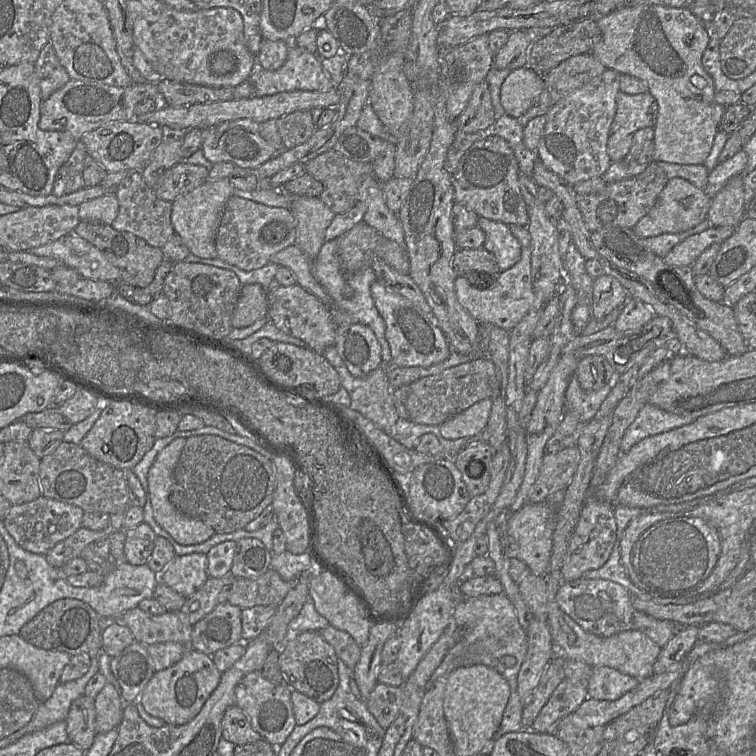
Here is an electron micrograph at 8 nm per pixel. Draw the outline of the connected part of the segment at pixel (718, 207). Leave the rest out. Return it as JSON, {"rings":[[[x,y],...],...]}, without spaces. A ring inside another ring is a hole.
{"rings":[[[743,173],[733,177],[712,198],[707,221],[713,227],[736,227],[744,216]]]}

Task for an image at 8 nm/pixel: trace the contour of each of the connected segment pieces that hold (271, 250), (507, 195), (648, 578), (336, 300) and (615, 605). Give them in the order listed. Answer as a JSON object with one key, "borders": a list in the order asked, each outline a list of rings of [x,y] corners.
{"borders":[[[[236,195],[227,201],[215,237],[217,258],[245,271],[267,265],[274,254],[295,243],[296,218],[289,208],[271,207]]],[[[497,135],[487,136],[465,152],[452,174],[454,201],[473,210],[479,217],[527,227],[529,211],[520,190],[519,176],[518,163],[508,142]]],[[[657,512],[649,514],[641,514],[634,518],[624,530],[623,536],[619,542],[621,564],[625,568],[628,579],[639,589],[660,597],[685,597],[690,594],[694,594],[695,590],[701,585],[701,583],[710,575],[711,571],[715,567],[717,560],[721,552],[720,538],[715,529],[701,518],[697,517],[672,517],[669,519],[659,520],[659,513],[673,513],[673,512]]],[[[335,238],[325,241],[322,245],[313,263],[313,273],[333,301],[333,306],[330,310],[337,325],[361,323],[371,327],[381,345],[383,363],[386,363],[388,360],[392,361],[390,347],[385,337],[385,322],[375,307],[370,291],[371,284],[376,280],[371,267],[367,266],[352,275],[346,274],[340,264],[338,240]]],[[[581,578],[563,582],[556,594],[556,602],[584,631],[596,636],[610,637],[633,629],[634,608],[631,595],[623,586],[612,581]]]]}

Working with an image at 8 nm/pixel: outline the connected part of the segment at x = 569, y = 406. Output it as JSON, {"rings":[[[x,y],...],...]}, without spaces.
{"rings":[[[574,375],[565,393],[565,410],[578,413],[581,425],[592,420],[601,404],[610,393],[614,381],[596,391],[585,391],[581,388],[576,375]]]}

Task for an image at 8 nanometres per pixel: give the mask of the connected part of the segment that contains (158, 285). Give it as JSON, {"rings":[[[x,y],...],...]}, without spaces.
{"rings":[[[164,260],[155,272],[153,281],[145,288],[132,286],[124,282],[115,284],[115,290],[132,303],[150,305],[163,293],[165,278],[174,265],[170,260]]]}

